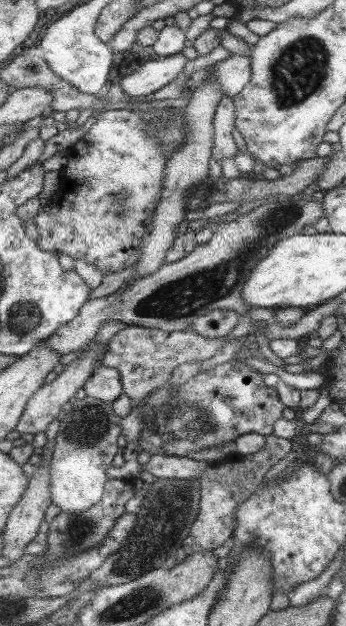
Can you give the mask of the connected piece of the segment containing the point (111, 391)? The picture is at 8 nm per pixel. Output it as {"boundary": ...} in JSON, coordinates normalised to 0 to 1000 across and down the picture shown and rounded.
{"boundary":[[[295,581],[269,594],[269,601],[249,607],[240,621],[254,633],[327,642],[355,623],[347,596],[338,589]]]}

